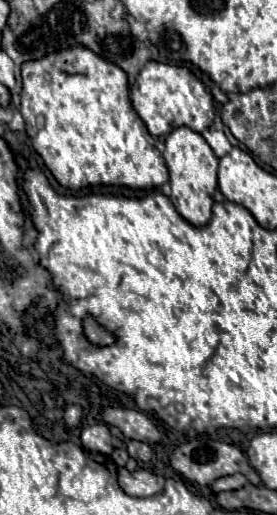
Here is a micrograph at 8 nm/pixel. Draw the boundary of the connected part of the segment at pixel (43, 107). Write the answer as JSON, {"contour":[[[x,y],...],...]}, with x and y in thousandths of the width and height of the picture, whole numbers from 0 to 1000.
{"contour":[[[249,89],[170,105],[126,120],[83,120],[76,128],[76,221],[90,229],[97,260],[119,276],[126,295],[155,307],[199,350],[242,365],[307,365],[350,357],[466,361],[552,369],[610,350],[610,334],[560,272],[531,264],[516,233],[480,214],[466,194],[458,144],[430,128],[329,105],[314,89]]]}

